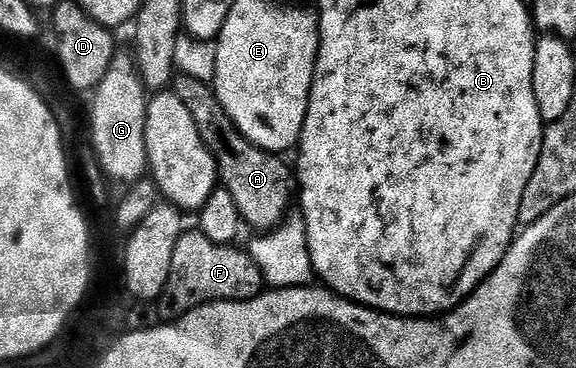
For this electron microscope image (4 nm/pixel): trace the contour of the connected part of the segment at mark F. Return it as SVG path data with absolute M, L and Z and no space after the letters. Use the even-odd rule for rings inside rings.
M187 229L173 249L173 265L169 269L169 281L159 294L160 320L174 321L188 315L193 309L206 303L241 303L244 299L256 299L264 294L265 284L261 269L251 259L246 250L238 251L238 246L217 245L209 241L198 229Z

